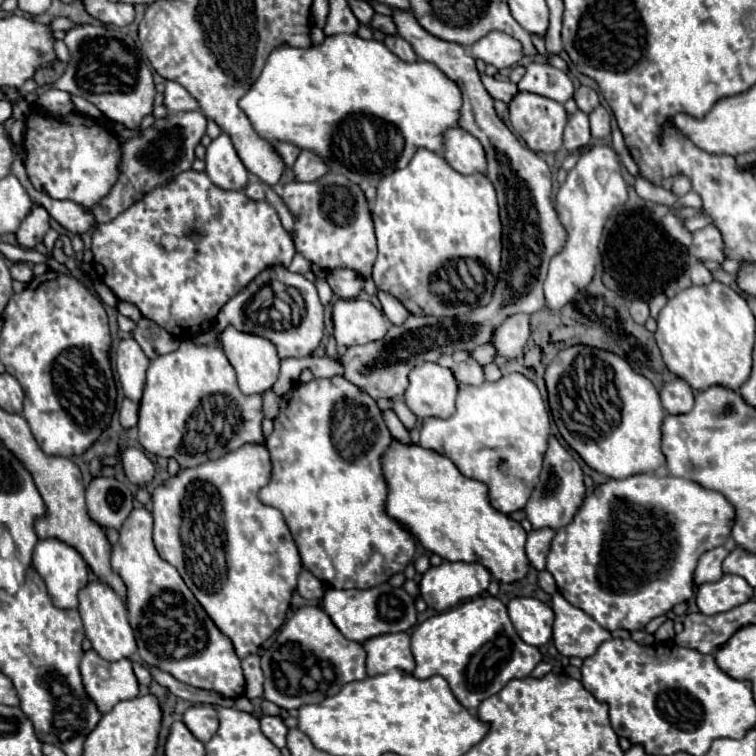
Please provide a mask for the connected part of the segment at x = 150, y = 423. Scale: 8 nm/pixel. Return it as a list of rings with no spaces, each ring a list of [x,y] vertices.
[[[182,342],[176,352],[158,356],[146,370],[144,396],[138,414],[138,440],[142,448],[160,458],[176,458],[182,468],[200,466],[208,460],[222,458],[226,452],[236,450],[250,442],[264,442],[262,434],[262,396],[246,396],[236,384],[236,374],[220,348],[196,346]]]

